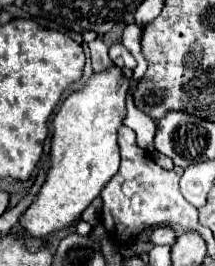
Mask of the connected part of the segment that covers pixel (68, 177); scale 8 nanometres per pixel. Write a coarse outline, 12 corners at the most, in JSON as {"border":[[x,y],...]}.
{"border":[[94,71],[56,113],[52,165],[20,217],[64,229],[118,173],[128,79]]}

